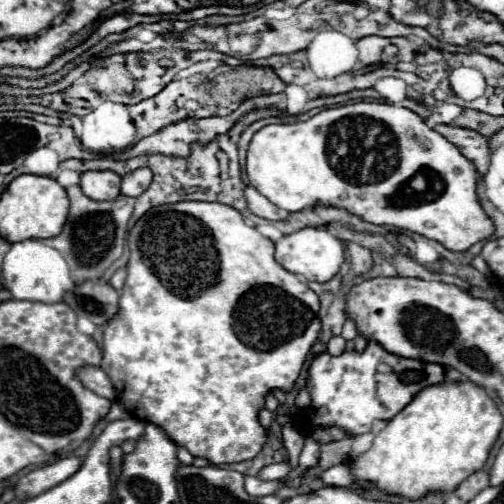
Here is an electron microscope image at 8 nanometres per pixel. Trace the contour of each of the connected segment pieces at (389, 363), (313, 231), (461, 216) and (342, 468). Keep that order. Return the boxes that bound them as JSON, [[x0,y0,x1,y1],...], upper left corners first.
[[303,342,445,436],[275,226,347,282],[245,102,495,250],[321,464,359,488]]

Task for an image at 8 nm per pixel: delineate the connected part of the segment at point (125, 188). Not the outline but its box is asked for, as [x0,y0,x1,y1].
[121,168,153,198]

